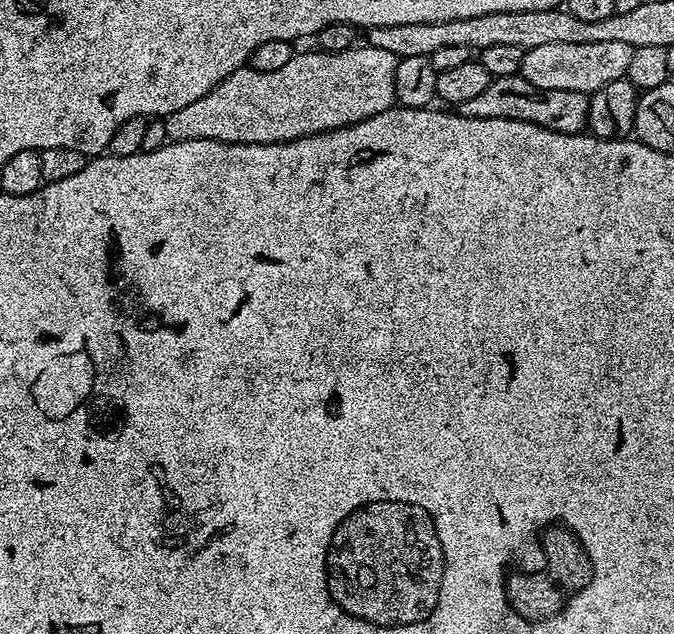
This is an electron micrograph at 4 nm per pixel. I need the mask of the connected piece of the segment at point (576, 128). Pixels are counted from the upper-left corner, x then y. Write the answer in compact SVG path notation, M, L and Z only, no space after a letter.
M522 75L497 76L475 96L458 105L460 115L466 118L506 118L518 122L530 122L551 132L580 134L588 126L589 93L578 90L542 90L530 86Z

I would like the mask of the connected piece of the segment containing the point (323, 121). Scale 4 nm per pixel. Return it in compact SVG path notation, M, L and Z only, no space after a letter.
M353 46L346 50L342 50L340 53L330 53L321 50L313 51L314 52L297 51L290 58L290 62L286 62L286 66L281 66L278 70L263 72L262 70L254 70L250 66L234 70L234 74L230 74L222 82L218 82L218 86L214 86L214 90L202 94L202 98L198 98L198 102L190 102L190 106L182 106L182 110L174 110L174 114L163 117L169 141L217 140L218 142L226 142L227 144L281 144L287 140L297 140L303 136L313 136L319 132L329 132L335 128L345 128L351 124L362 122L366 118L374 118L374 114L382 114L382 110L391 108L397 103L396 66L398 58L394 54L390 54L390 50L378 50L377 48L370 48L367 46Z

